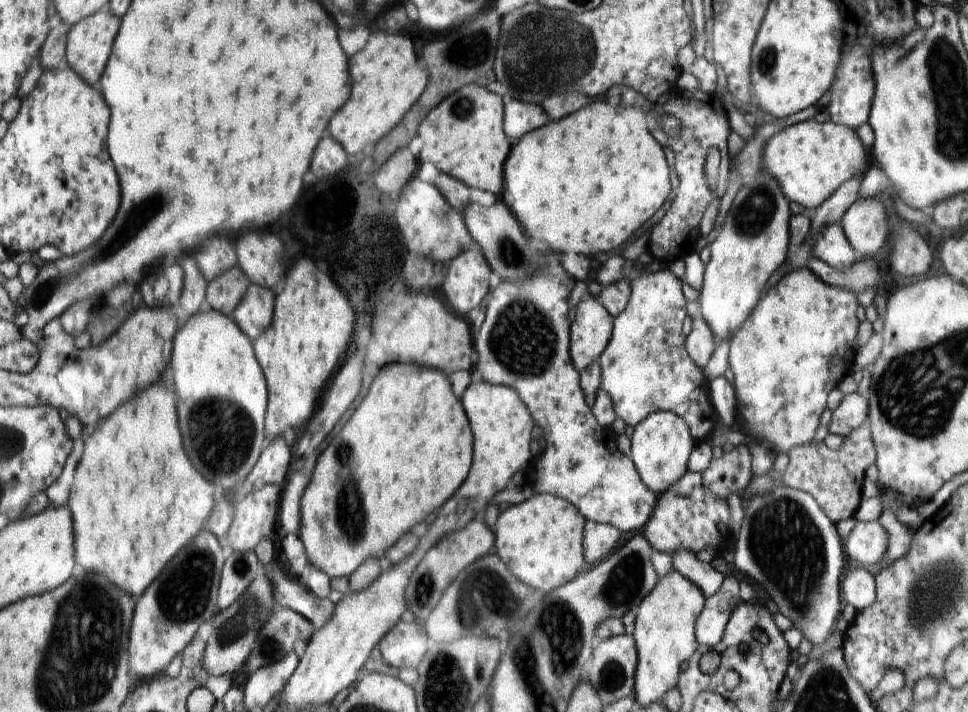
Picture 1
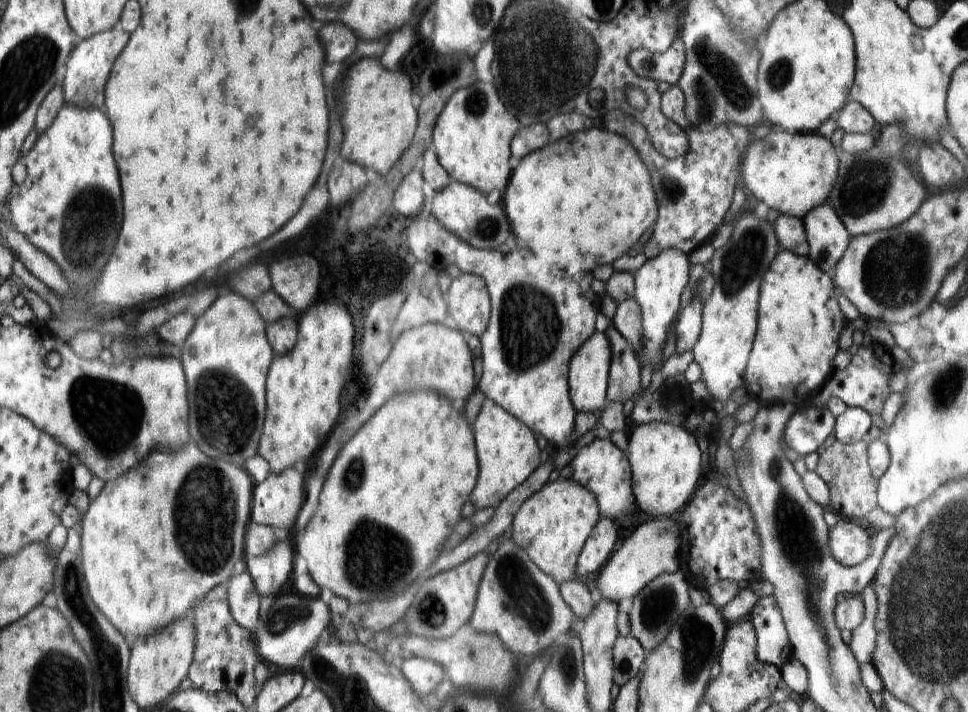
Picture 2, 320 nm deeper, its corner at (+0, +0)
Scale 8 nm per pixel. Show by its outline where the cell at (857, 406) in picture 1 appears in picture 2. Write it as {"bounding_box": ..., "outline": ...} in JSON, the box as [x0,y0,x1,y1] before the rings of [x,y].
{"bounding_box":[834,407,871,444],"outline":[[[847,407],[835,418],[834,436],[844,444],[858,442],[867,439],[871,426],[871,414],[860,407]]]}

